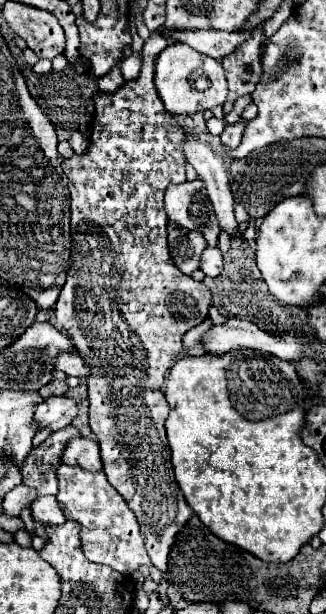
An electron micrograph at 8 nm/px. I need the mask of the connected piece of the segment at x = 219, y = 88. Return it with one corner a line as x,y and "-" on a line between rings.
170,43
156,59
154,83
160,99
170,115
190,115
196,111
206,111
218,105
224,105
228,95
228,85
220,61
184,45

